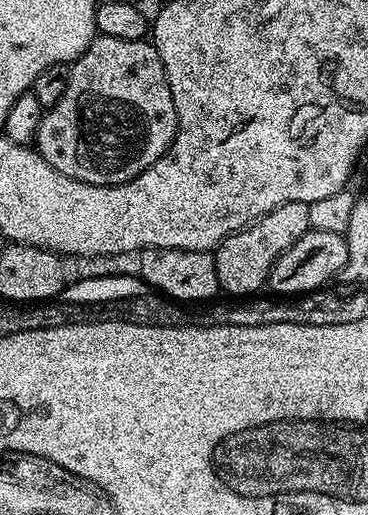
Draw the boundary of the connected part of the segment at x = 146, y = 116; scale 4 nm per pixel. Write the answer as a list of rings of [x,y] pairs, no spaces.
[[[95,37],[88,50],[68,70],[70,83],[58,103],[47,106],[34,148],[50,167],[70,179],[95,185],[120,185],[149,169],[176,138],[176,108],[158,51],[147,40]]]

